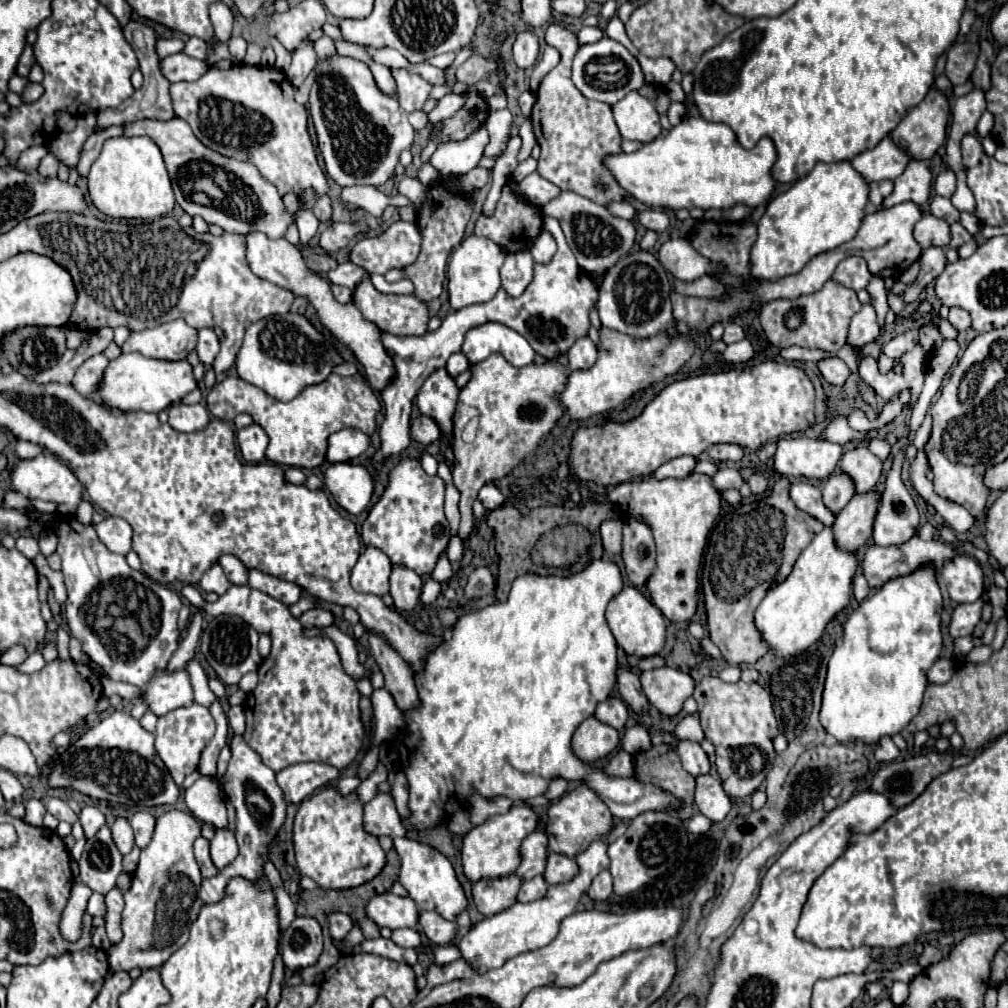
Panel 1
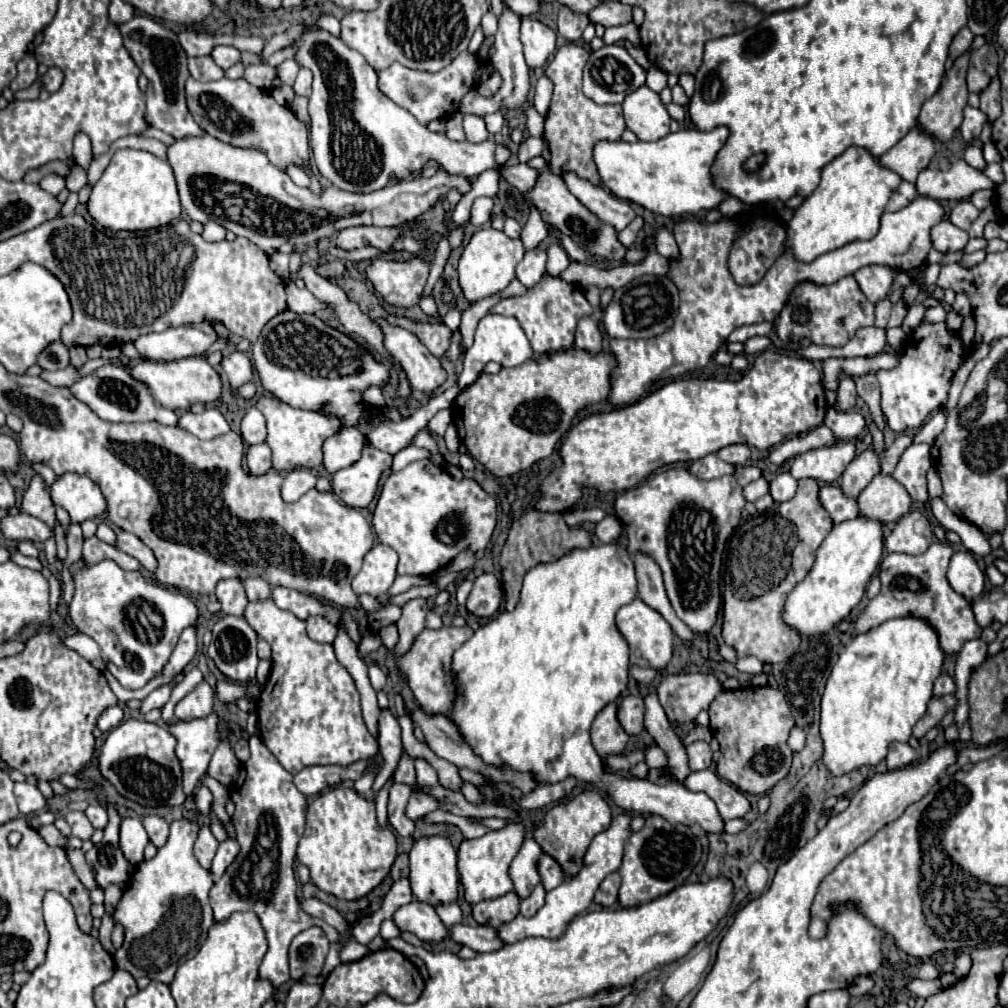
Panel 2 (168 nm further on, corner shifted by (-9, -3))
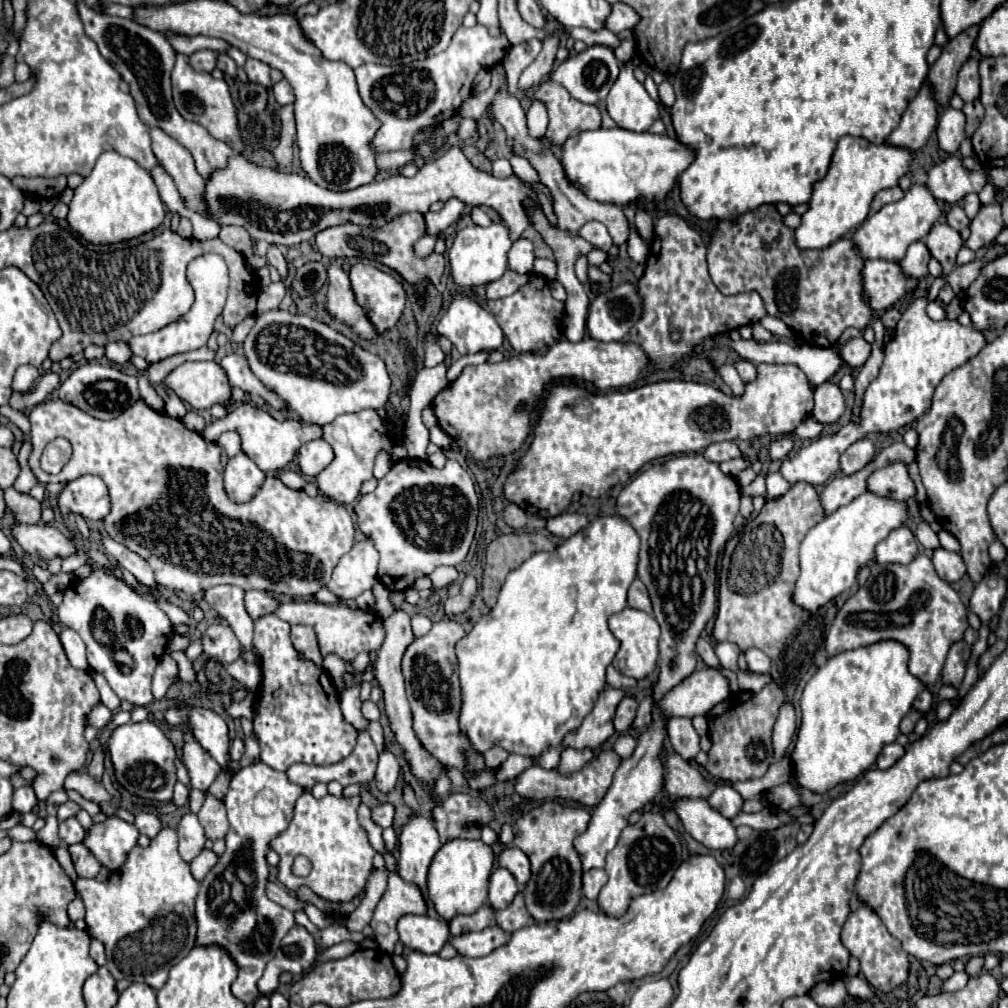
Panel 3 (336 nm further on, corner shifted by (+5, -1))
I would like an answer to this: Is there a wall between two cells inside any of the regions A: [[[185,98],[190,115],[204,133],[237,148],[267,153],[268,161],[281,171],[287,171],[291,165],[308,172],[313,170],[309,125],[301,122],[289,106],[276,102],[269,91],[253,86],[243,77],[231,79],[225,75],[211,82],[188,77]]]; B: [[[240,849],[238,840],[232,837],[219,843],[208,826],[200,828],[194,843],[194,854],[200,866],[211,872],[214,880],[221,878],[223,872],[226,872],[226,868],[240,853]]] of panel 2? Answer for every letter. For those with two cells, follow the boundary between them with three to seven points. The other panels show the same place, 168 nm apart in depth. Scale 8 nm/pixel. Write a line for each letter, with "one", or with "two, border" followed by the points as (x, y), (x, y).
A: one
B: two, border (219, 843), (211, 860), (210, 870)

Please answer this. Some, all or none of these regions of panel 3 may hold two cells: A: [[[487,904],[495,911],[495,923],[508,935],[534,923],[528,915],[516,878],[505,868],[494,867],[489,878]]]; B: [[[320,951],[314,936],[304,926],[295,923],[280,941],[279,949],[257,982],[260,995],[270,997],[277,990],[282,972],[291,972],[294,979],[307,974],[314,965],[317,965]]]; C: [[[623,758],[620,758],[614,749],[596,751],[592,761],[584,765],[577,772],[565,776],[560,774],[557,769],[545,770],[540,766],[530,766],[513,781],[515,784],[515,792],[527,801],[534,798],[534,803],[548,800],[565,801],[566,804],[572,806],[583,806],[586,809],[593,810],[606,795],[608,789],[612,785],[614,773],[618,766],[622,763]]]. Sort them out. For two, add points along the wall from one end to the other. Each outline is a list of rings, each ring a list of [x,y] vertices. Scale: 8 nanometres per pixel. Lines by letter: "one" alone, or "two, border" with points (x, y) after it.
A: two, border (519, 891), (508, 905), (495, 911)
B: one
C: one

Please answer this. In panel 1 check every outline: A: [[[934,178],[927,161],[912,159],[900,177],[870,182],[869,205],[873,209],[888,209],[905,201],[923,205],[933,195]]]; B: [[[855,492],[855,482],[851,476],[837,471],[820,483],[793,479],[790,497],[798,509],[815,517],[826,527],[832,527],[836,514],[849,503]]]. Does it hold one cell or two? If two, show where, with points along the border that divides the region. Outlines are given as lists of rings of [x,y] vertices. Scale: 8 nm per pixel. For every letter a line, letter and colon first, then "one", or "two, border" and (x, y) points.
A: two, border (894, 180), (891, 192), (882, 201), (882, 207)
B: two, border (819, 483), (821, 499), (835, 514)

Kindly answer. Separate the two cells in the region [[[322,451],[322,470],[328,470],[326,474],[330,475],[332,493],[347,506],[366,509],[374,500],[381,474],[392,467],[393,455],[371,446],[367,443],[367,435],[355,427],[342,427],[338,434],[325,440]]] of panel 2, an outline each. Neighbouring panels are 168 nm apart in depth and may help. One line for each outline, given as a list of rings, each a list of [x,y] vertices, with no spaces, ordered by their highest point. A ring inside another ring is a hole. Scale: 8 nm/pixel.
[[[342,427],[338,434],[324,442],[322,470],[328,470],[328,475],[334,475],[336,471],[352,466],[360,460],[366,443],[367,435],[358,428]]]
[[[366,443],[358,462],[330,475],[332,493],[347,506],[366,509],[374,500],[381,474],[392,467],[393,455]]]

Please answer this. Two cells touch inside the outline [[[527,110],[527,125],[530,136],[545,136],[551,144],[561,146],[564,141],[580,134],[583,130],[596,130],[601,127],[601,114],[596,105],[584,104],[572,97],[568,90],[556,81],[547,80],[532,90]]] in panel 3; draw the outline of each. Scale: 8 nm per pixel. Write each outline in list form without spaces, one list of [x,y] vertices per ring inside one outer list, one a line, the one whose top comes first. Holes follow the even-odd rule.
[[[547,80],[532,90],[532,99],[544,102],[549,116],[545,134],[551,144],[561,146],[564,141],[583,130],[601,127],[601,114],[596,105],[584,104],[572,97],[556,81]]]
[[[532,99],[527,110],[527,125],[530,136],[542,138],[549,124],[549,116],[544,102]]]

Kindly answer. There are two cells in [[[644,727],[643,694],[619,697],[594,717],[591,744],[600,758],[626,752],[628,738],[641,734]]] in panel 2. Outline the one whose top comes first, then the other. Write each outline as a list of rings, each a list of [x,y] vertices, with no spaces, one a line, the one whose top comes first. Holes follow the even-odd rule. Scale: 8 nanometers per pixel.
[[[637,693],[625,698],[619,697],[616,703],[618,722],[624,732],[633,738],[641,734],[645,729],[643,694]]]
[[[616,702],[608,704],[594,717],[590,733],[591,744],[600,758],[626,752],[629,734],[618,722]]]

